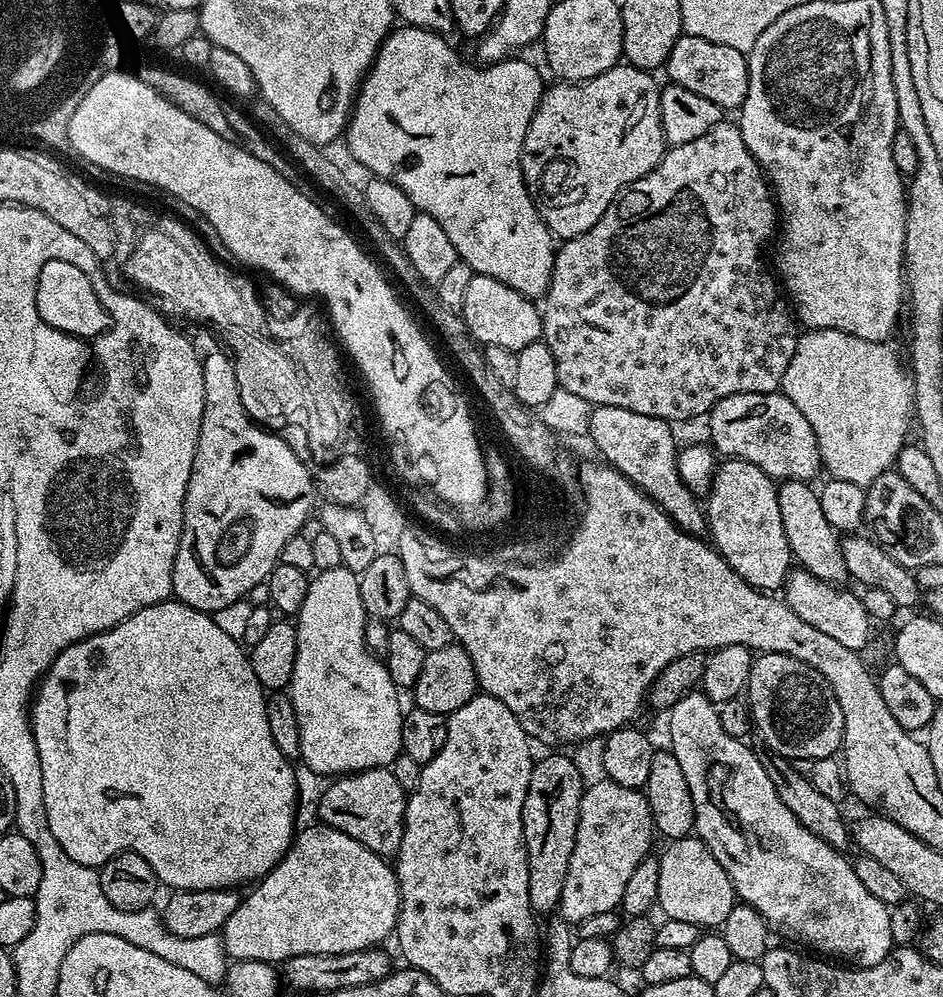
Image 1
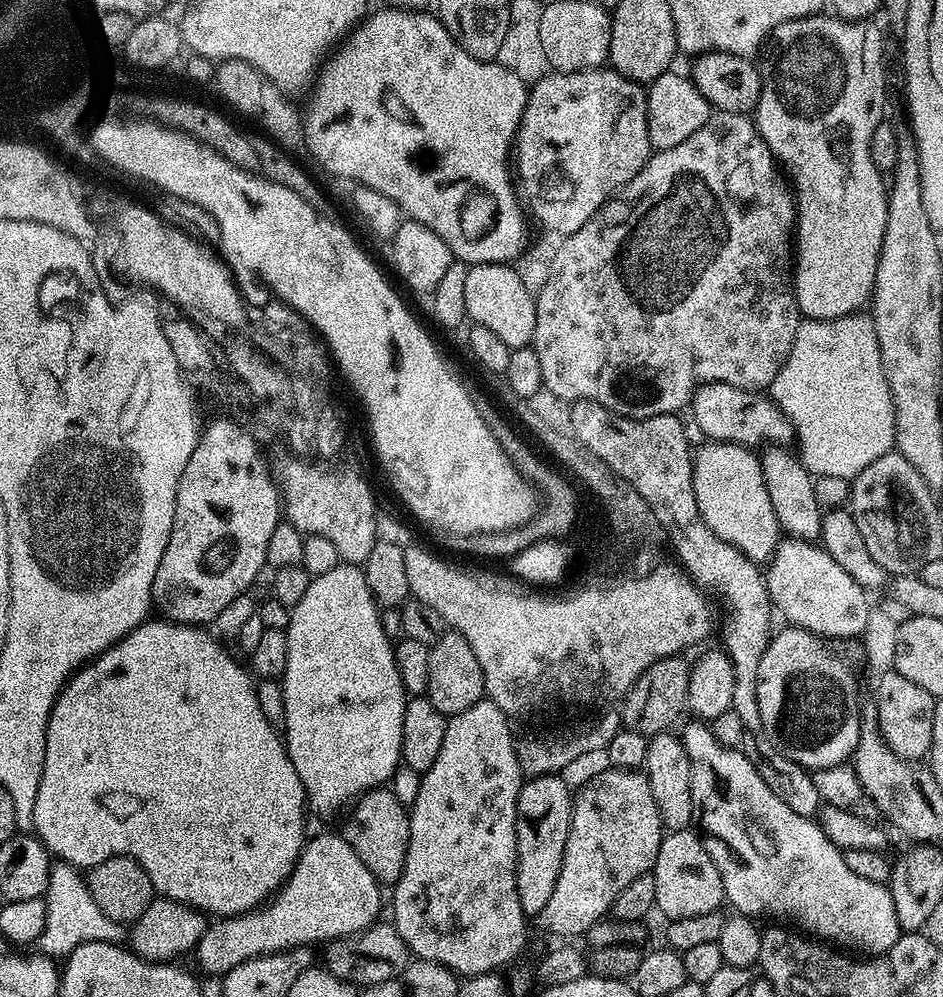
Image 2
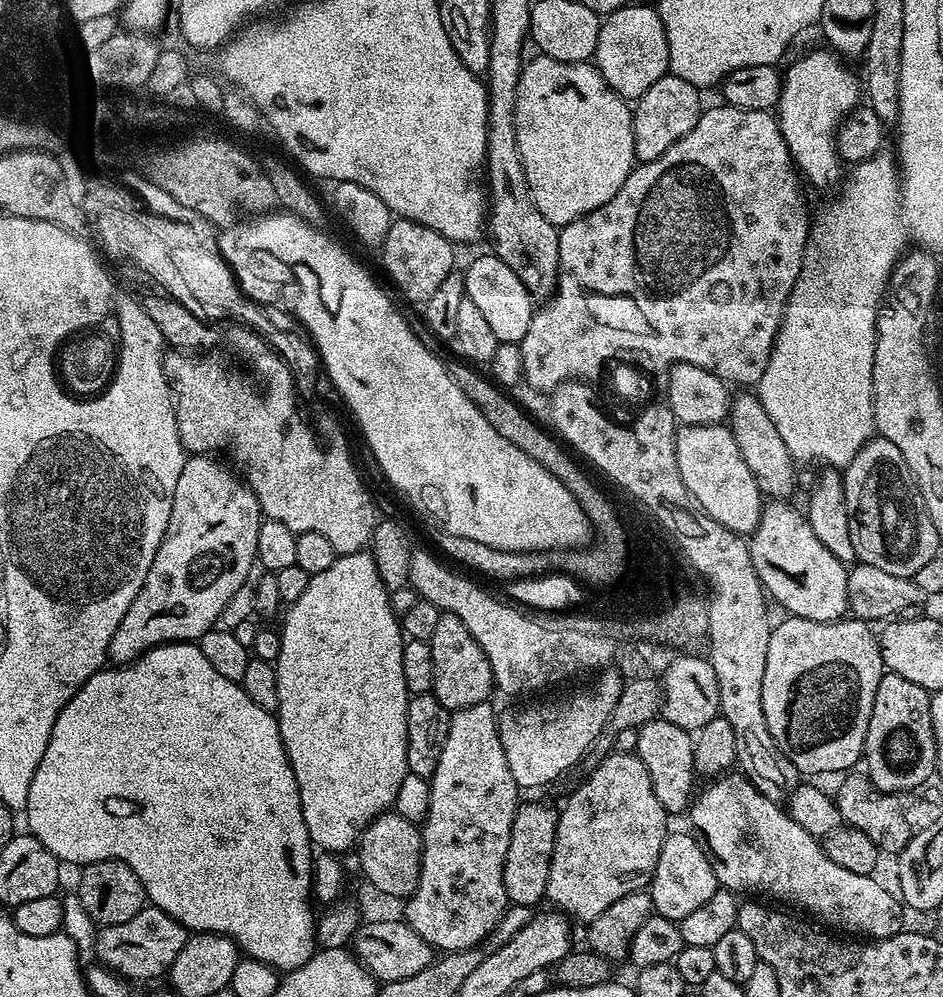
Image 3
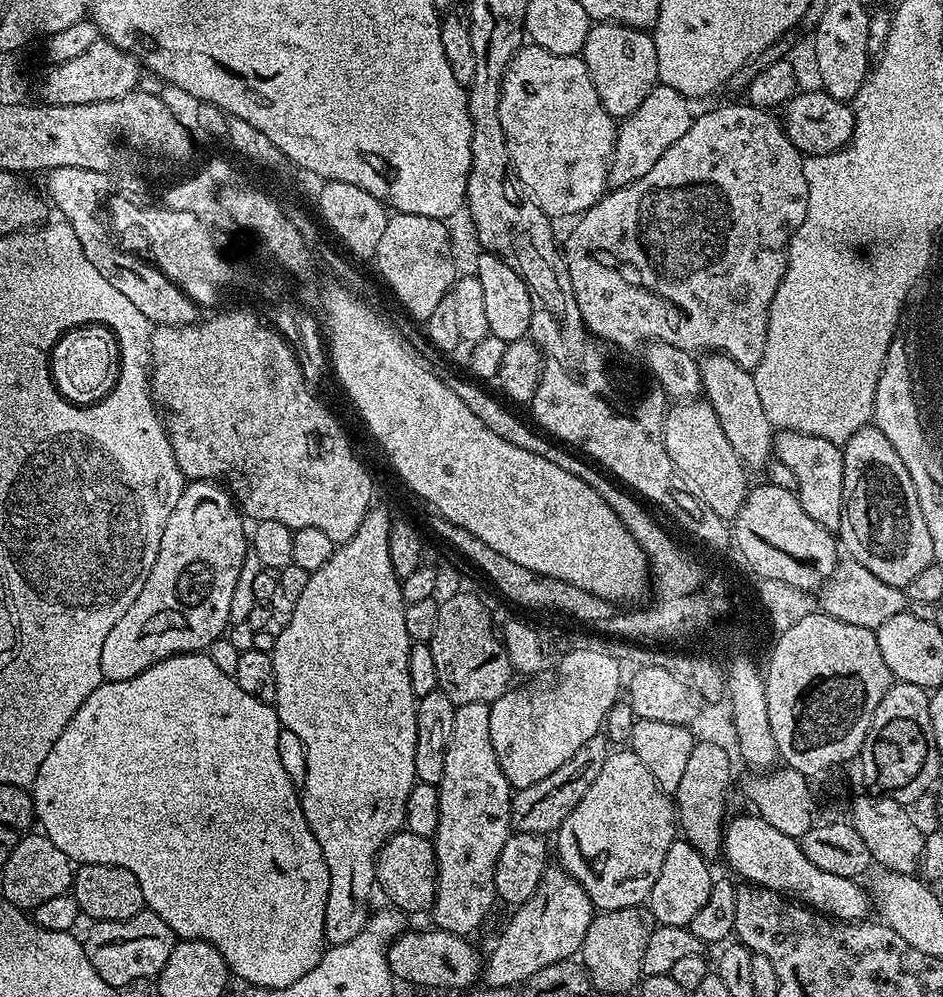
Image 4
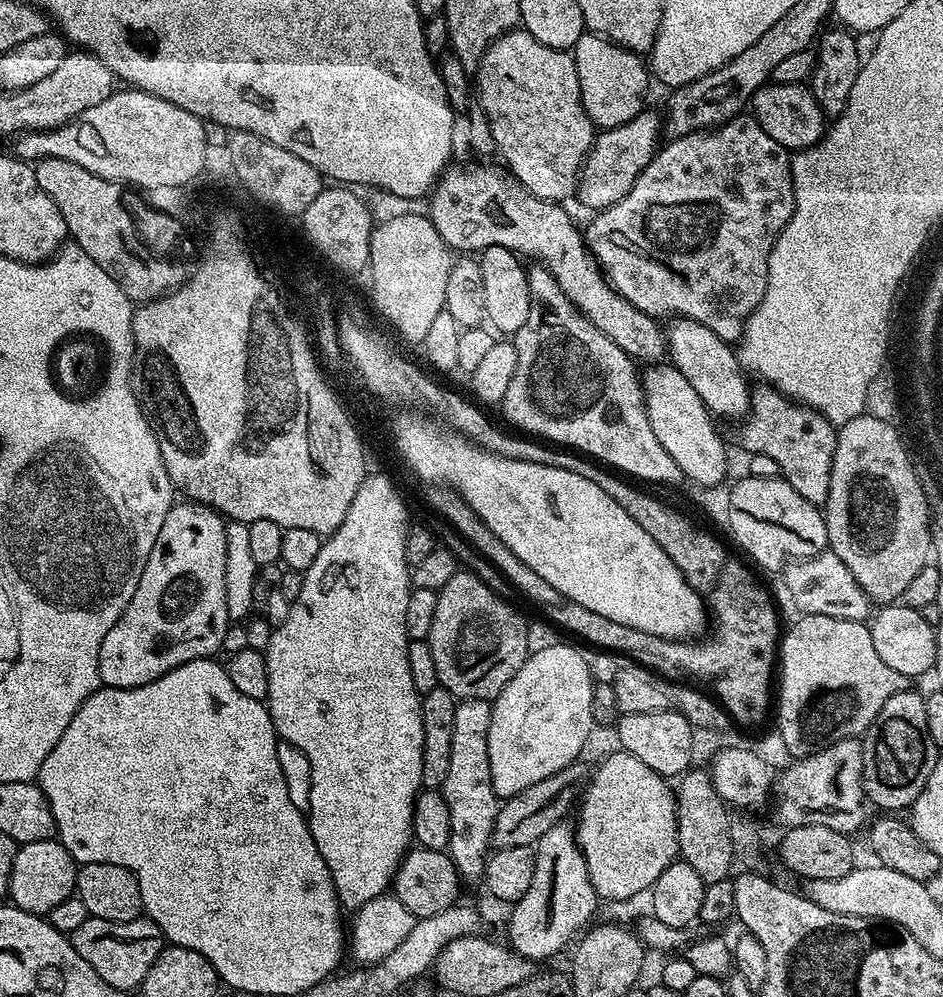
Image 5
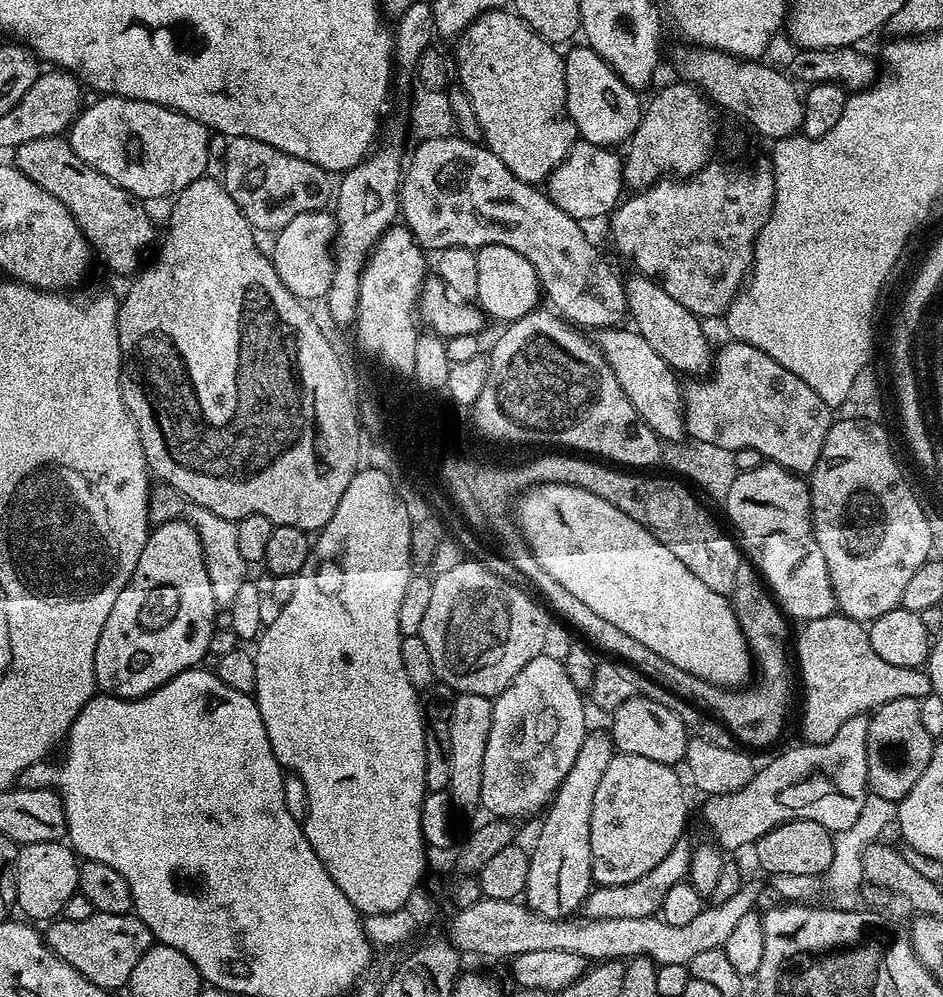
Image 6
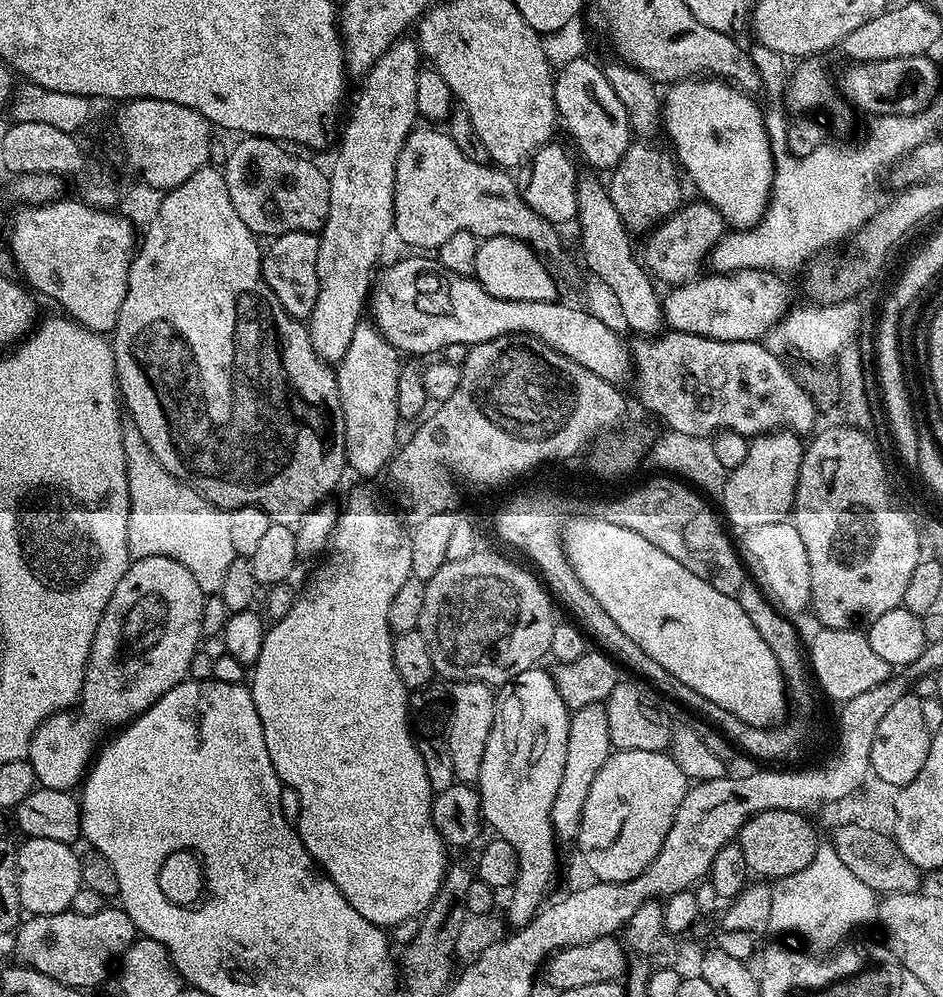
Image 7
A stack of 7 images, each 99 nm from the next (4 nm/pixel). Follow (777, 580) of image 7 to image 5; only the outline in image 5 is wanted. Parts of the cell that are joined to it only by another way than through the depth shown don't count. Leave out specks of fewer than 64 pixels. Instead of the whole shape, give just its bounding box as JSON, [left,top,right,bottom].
[782,550,873,621]

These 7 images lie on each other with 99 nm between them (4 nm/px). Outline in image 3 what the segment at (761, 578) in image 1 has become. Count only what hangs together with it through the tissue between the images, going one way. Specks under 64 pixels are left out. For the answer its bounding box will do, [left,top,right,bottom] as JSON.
[676,424,765,534]

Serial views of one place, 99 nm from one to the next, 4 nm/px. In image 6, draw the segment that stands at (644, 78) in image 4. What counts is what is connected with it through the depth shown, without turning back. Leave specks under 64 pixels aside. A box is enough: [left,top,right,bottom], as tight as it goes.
[563,47,642,149]

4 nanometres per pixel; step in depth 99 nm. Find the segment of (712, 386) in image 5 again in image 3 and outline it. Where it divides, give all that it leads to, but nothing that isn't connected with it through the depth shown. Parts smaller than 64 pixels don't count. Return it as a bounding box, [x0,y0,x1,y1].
[730,395,798,502]

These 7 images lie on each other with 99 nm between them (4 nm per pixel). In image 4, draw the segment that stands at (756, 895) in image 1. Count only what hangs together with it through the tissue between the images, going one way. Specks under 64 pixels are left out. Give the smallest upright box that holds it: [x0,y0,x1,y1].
[723,814,870,920]

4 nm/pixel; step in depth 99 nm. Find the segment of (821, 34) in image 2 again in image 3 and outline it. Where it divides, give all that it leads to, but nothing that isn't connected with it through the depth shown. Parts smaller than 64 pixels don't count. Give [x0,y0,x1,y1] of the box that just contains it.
[778,47,862,188]

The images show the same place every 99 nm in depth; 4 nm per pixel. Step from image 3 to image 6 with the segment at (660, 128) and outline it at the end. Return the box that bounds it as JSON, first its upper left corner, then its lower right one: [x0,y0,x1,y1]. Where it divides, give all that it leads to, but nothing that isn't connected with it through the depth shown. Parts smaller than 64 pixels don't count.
[546,139,625,222]

